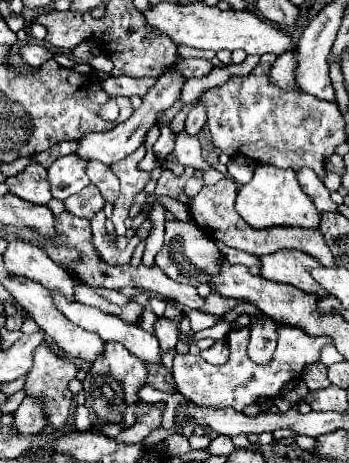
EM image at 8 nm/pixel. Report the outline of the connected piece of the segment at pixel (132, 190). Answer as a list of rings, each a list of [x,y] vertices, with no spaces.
[[[143,143],[137,151],[133,151],[125,159],[111,165],[111,171],[121,181],[121,193],[119,193],[119,199],[113,205],[115,209],[113,209],[113,217],[111,217],[117,237],[125,235],[125,225],[123,223],[125,223],[125,219],[129,215],[129,207],[133,203],[133,197],[139,191],[143,191],[143,187],[151,179],[151,171],[139,169],[139,161],[145,157],[145,153],[147,153],[147,149],[145,149],[145,143]]]

